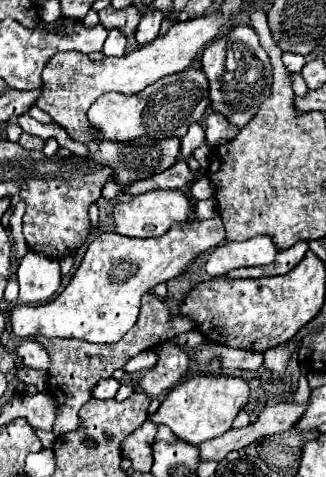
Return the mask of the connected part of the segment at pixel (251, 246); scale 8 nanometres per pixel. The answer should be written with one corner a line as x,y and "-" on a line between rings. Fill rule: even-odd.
268,235
252,237
242,243
224,243
210,253
206,271
212,277
222,277
236,267
268,265
276,259
276,255
278,255
278,249
272,243
272,239
268,239

